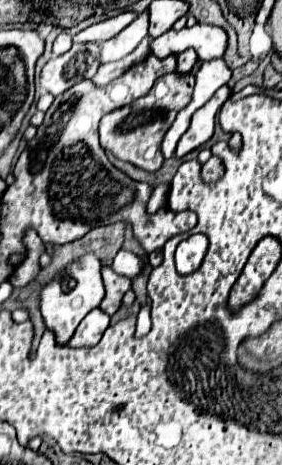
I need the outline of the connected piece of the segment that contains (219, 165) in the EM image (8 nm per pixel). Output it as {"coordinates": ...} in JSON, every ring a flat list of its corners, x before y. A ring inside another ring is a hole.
{"coordinates":[[211,156,209,162,205,162,203,168,201,168,201,178,207,184,219,182,223,178,223,174,225,174,225,166,223,166,223,160,217,158,217,156]]}

